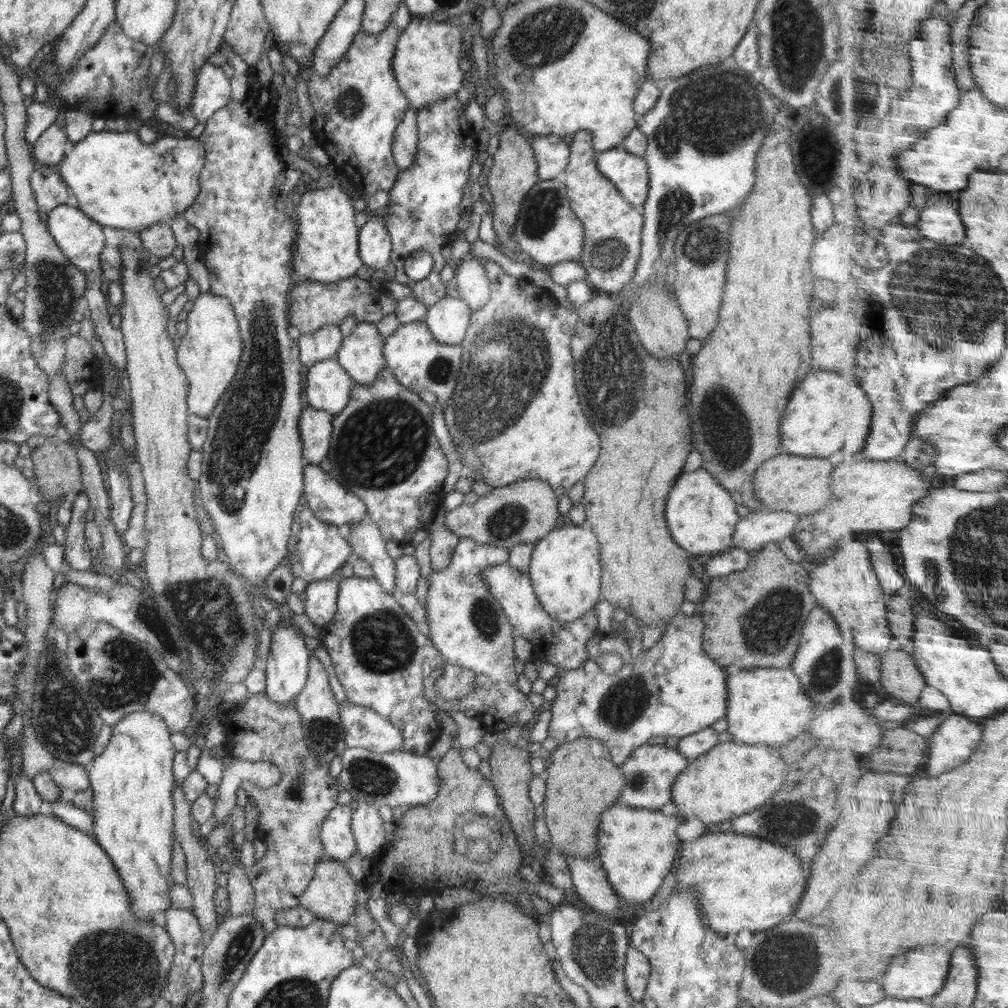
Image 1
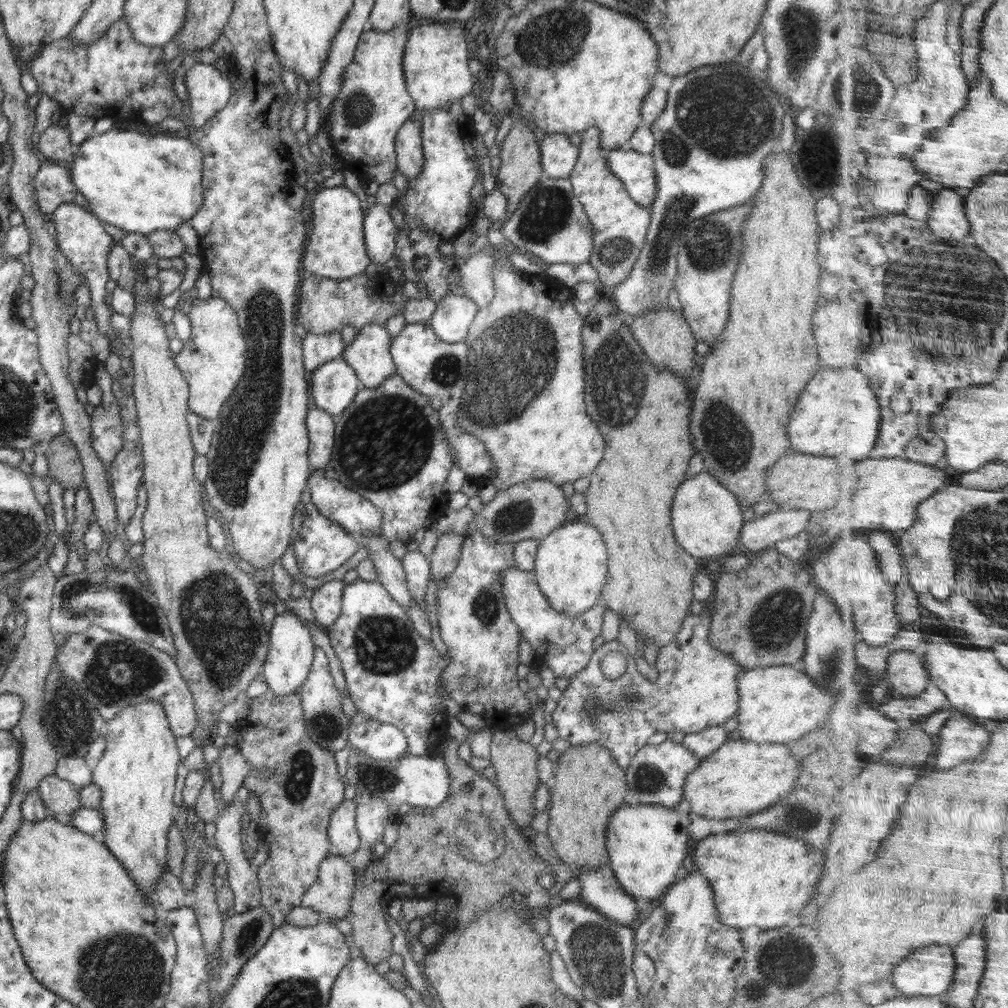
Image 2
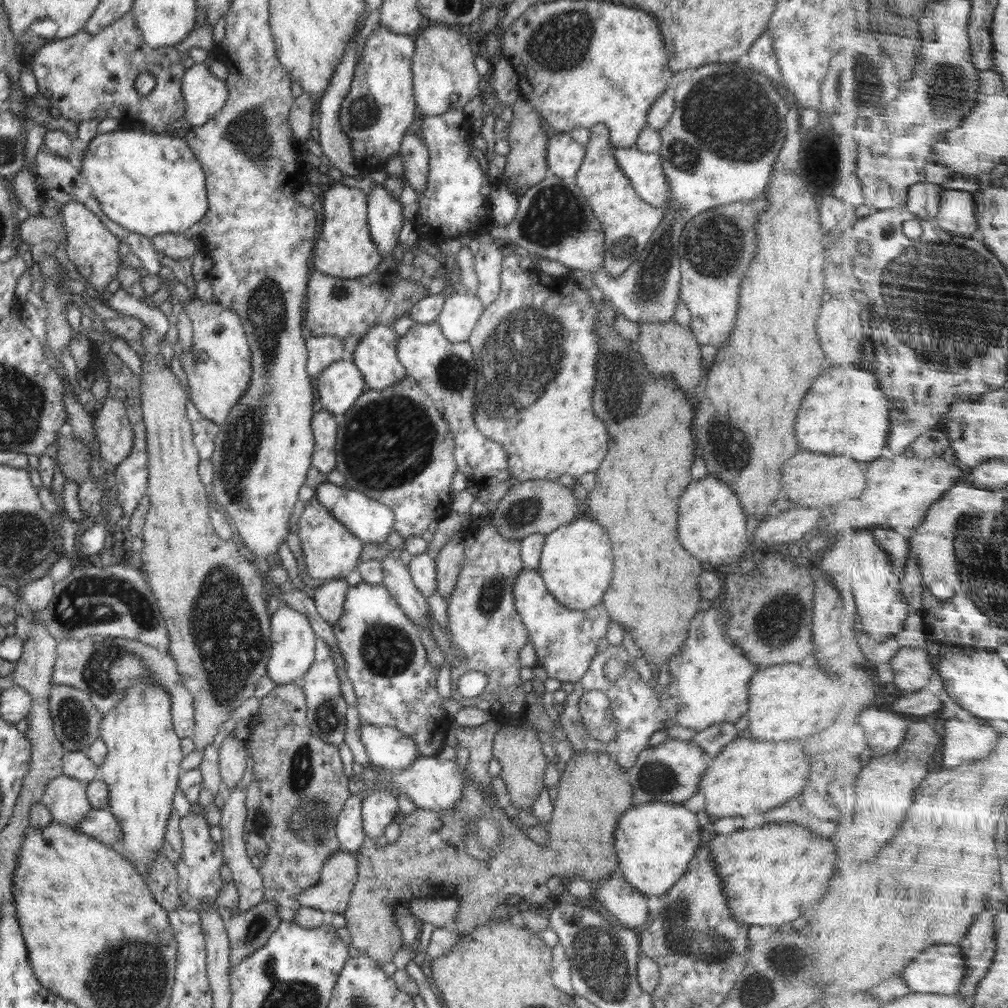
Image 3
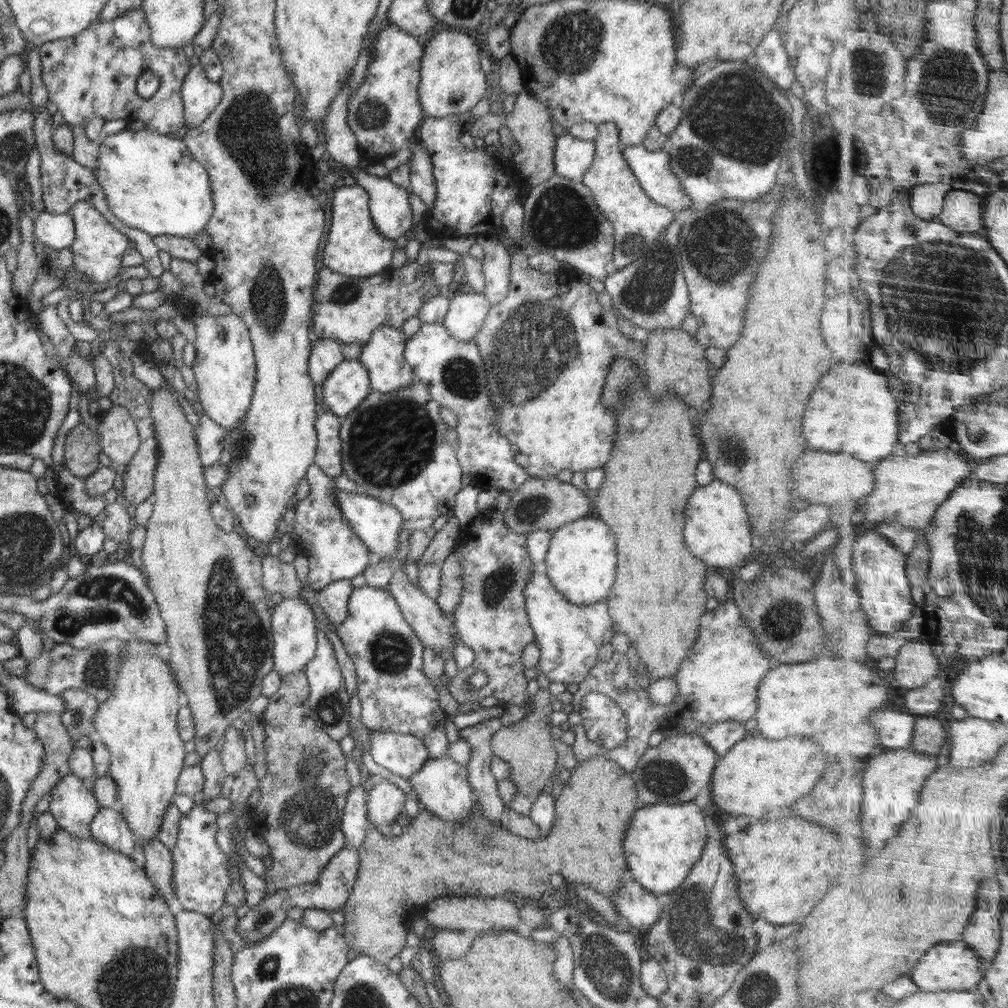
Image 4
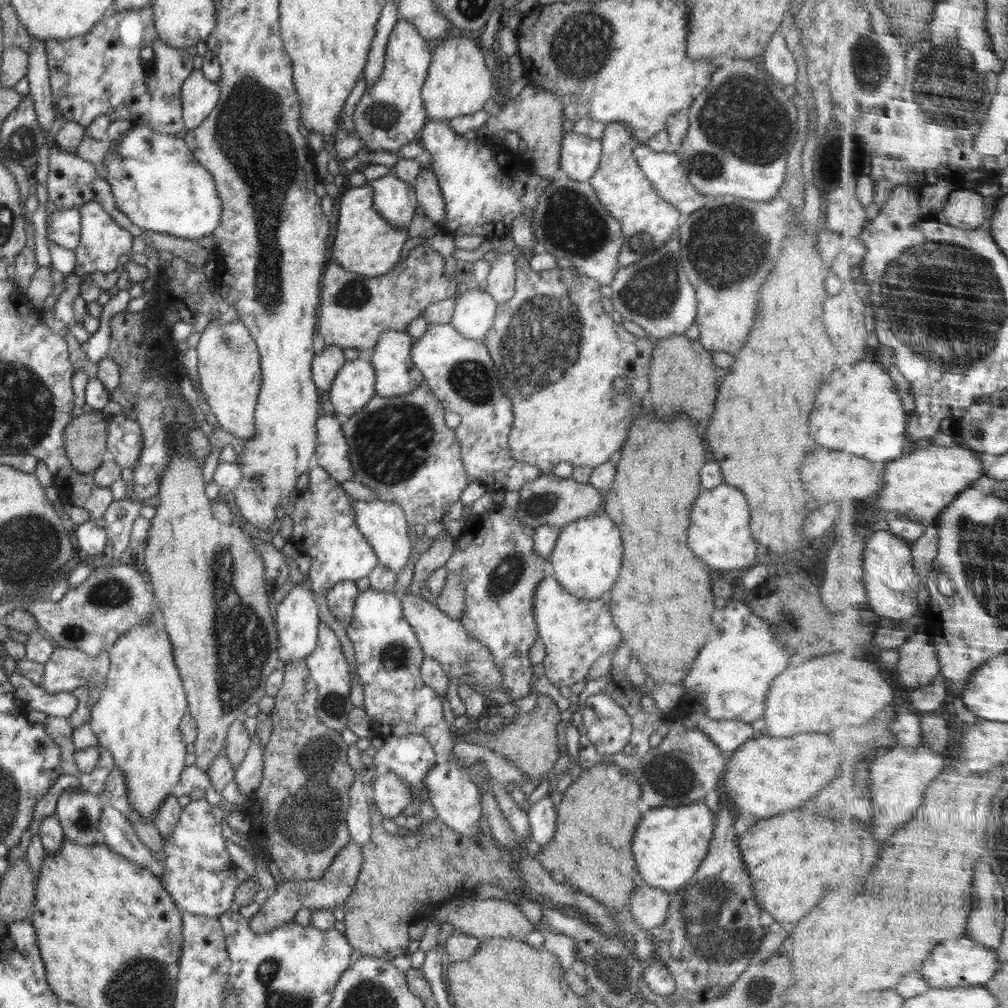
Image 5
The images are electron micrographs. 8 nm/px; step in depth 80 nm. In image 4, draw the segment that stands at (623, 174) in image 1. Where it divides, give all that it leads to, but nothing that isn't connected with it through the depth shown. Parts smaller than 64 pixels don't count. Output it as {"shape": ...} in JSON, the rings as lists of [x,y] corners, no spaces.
{"shape":[[[626,145],[623,155],[639,185],[656,204],[677,214],[694,206],[680,179],[672,172],[666,150],[650,151],[643,145]]]}

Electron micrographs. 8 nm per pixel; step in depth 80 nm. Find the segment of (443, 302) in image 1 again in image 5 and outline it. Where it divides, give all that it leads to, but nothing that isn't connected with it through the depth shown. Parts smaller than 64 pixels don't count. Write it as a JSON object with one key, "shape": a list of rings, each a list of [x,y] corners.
{"shape":[[[483,287],[468,290],[456,298],[451,324],[465,338],[484,340],[493,329],[496,307],[498,304]]]}

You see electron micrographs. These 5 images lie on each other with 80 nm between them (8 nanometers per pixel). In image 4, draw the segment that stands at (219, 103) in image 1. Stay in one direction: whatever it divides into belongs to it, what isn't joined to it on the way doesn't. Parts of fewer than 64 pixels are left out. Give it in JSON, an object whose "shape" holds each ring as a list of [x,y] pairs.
{"shape":[[[192,65],[181,86],[184,126],[188,129],[200,126],[218,107],[222,101],[222,95],[222,87],[218,82],[210,81],[206,77],[202,65]]]}

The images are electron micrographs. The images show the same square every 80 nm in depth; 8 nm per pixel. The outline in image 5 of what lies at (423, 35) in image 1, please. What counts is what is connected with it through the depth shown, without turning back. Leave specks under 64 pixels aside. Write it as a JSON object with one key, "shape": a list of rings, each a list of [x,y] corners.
{"shape":[[[444,37],[432,44],[433,55],[429,64],[428,74],[421,90],[424,109],[430,119],[440,119],[450,121],[456,116],[466,116],[466,114],[474,114],[482,110],[484,102],[488,102],[489,98],[494,94],[495,89],[492,88],[492,71],[488,69],[484,63],[484,50],[480,50],[479,46],[473,41],[473,37]]]}

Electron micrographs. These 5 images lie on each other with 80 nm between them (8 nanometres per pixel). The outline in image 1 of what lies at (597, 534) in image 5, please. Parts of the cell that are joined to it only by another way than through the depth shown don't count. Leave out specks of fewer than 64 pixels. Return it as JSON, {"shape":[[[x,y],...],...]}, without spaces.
{"shape":[[[569,526],[554,528],[533,546],[527,573],[542,608],[560,622],[574,622],[602,599],[600,547],[591,528]]]}

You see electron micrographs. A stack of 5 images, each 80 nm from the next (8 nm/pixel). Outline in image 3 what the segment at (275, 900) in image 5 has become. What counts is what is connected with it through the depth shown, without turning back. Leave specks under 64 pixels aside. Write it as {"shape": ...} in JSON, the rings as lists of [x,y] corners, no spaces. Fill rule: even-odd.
{"shape":[[[339,851],[324,862],[319,881],[305,888],[297,898],[302,907],[343,914],[357,881],[354,854]],[[262,900],[252,908],[233,914],[225,923],[230,943],[231,968],[258,950],[281,924],[277,902]]]}

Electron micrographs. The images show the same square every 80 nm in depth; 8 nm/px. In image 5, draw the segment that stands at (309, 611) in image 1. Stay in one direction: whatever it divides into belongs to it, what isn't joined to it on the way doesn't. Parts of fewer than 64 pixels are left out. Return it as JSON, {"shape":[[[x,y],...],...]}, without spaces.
{"shape":[[[354,581],[338,582],[321,599],[338,622],[347,626],[352,622],[355,598],[359,590]]]}

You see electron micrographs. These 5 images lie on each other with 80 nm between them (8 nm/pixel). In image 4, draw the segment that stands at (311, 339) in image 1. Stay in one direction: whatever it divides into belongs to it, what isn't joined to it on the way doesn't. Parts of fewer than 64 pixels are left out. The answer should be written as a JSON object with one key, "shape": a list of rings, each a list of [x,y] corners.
{"shape":[[[319,339],[312,344],[312,350],[308,361],[308,373],[316,385],[322,385],[330,376],[330,372],[342,364],[345,359],[340,343],[332,340]]]}

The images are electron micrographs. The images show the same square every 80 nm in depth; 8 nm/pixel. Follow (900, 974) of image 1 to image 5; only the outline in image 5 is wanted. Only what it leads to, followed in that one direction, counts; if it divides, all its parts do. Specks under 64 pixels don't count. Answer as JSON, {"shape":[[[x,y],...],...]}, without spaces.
{"shape":[[[967,935],[962,940],[944,942],[935,950],[936,954],[932,952],[931,956],[927,958],[926,965],[920,970],[934,989],[985,985],[999,973],[1000,960],[998,959],[996,948],[994,946],[986,946],[983,942],[970,940]]]}

